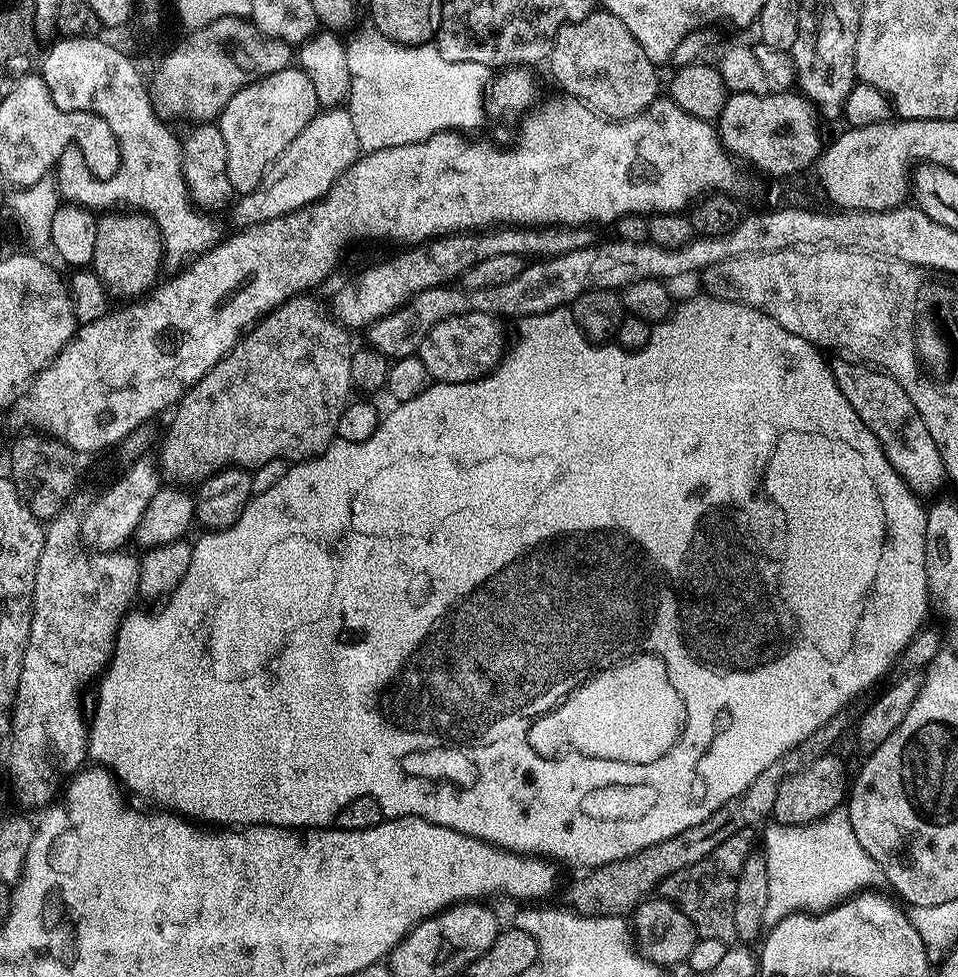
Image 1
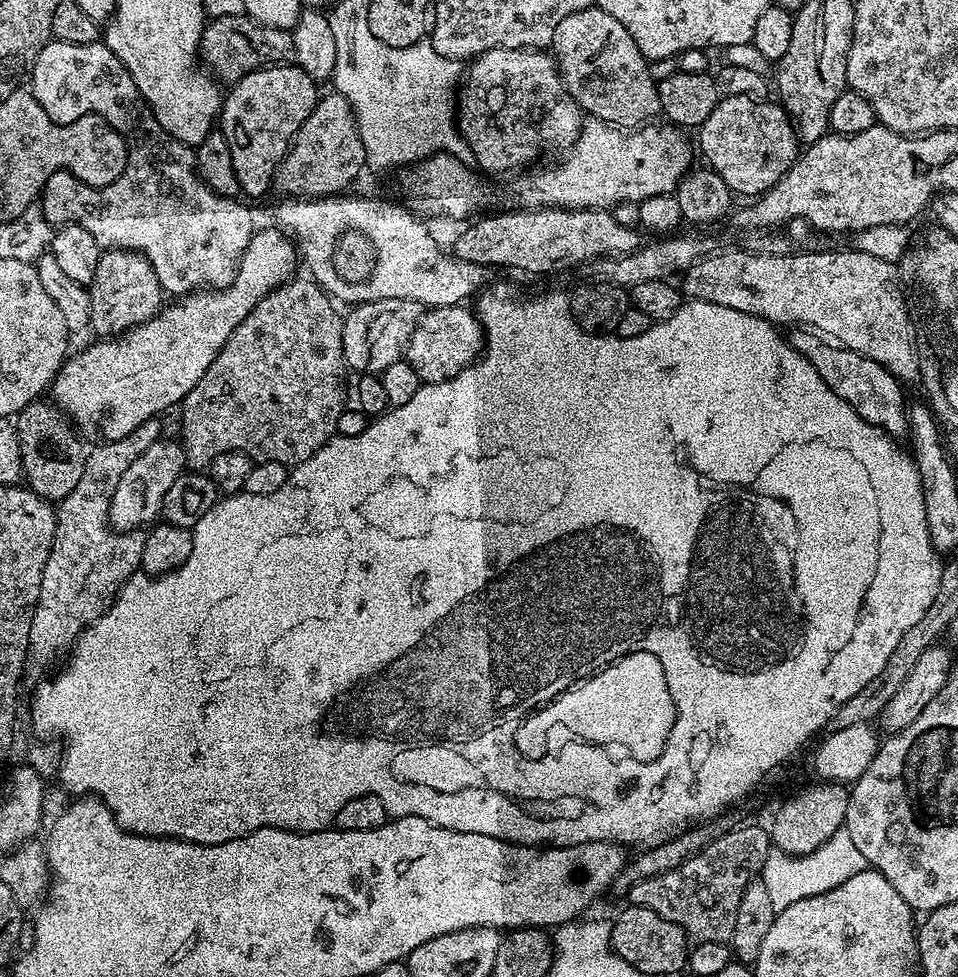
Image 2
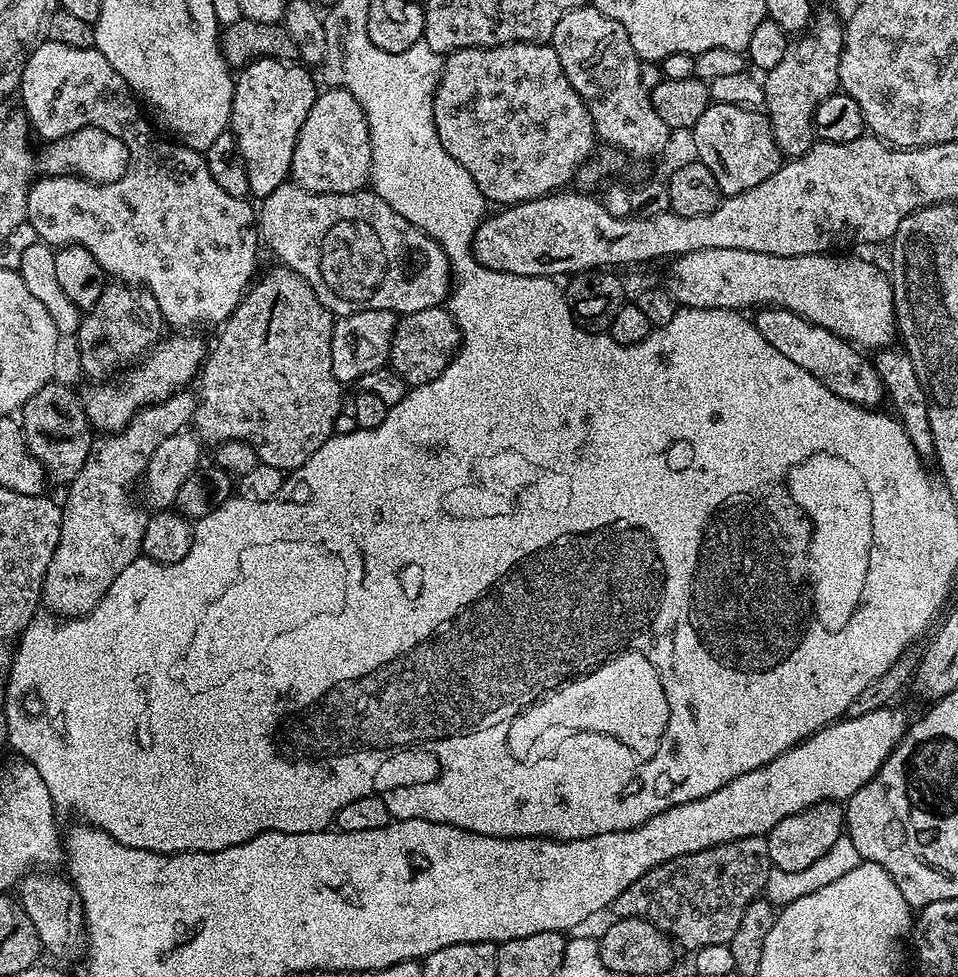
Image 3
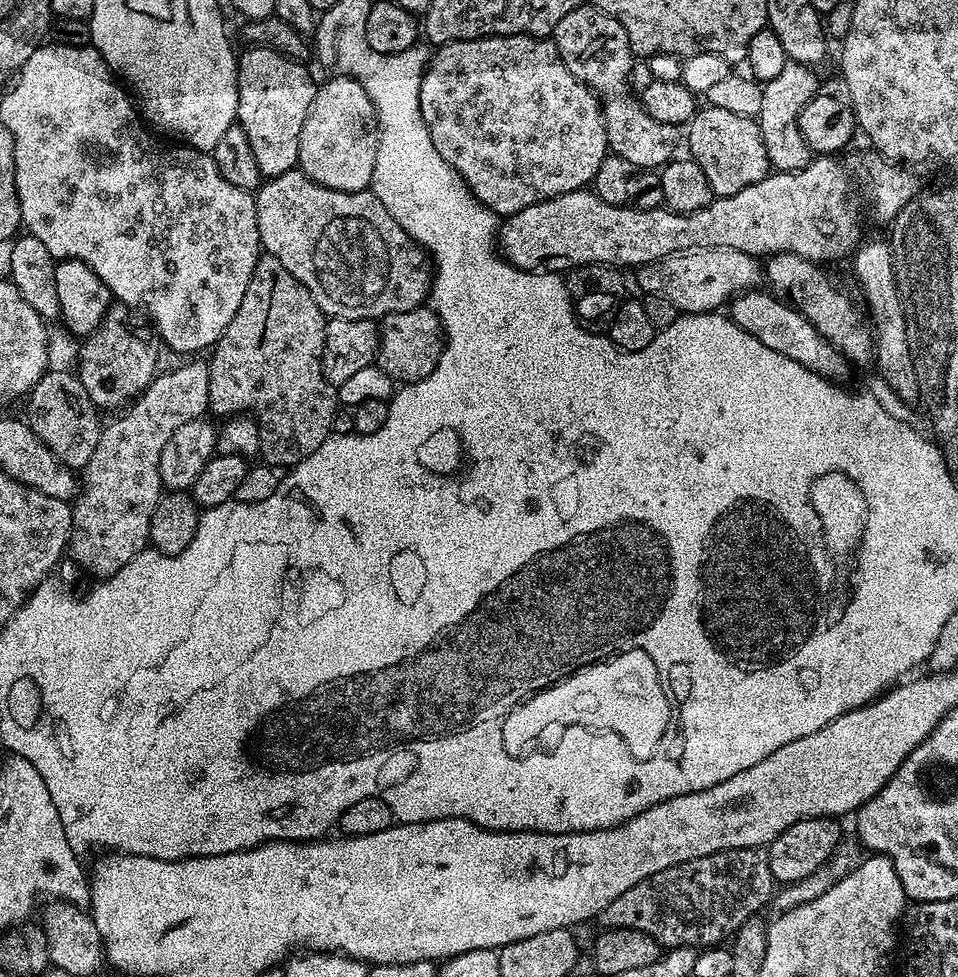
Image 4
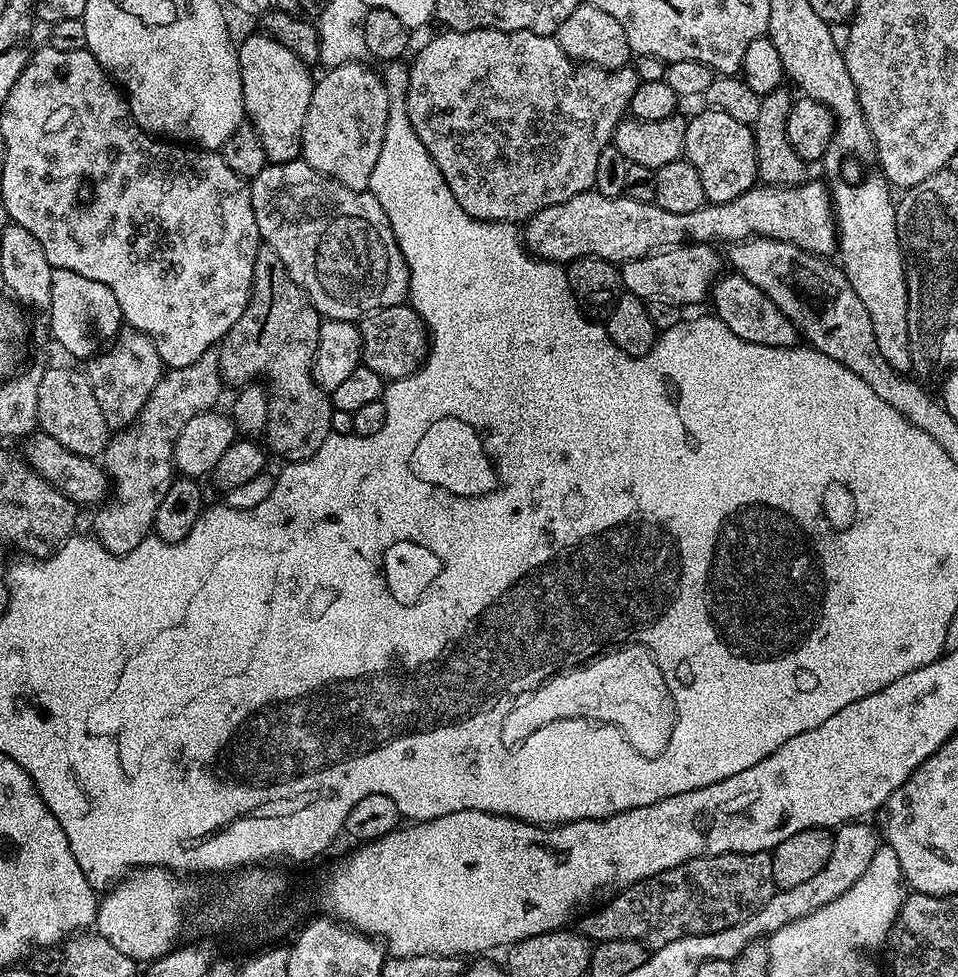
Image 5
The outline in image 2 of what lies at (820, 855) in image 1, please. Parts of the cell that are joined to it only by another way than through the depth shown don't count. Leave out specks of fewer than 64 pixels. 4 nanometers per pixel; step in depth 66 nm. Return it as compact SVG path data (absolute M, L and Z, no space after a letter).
M843 827L839 828L825 844L818 846L818 850L805 856L787 856L782 849L773 847L764 863L762 879L774 906L779 910L786 906L794 906L794 902L802 902L802 898L826 894L842 886L846 878L854 878L854 874L865 871L865 868L858 846L854 846L850 834Z

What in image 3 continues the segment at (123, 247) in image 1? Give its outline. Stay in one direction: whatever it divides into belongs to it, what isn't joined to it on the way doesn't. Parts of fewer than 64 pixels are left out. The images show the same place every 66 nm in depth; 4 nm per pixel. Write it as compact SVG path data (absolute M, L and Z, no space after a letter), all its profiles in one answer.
M123 282L105 283L98 302L87 309L74 335L74 342L80 347L80 364L86 375L96 376L92 378L111 377L115 368L120 370L139 360L161 339L165 328L158 302L143 287Z

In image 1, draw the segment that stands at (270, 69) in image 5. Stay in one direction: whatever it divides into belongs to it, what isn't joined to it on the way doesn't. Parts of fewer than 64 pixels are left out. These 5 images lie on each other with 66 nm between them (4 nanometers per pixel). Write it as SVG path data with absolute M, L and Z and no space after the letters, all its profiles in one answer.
M299 66L278 70L278 74L270 74L238 90L238 94L234 94L230 102L226 102L218 117L222 139L226 142L226 175L230 177L233 193L243 194L254 190L254 186L262 182L274 158L278 158L278 154L282 154L282 150L286 150L286 146L290 146L290 142L294 142L294 138L298 138L298 134L306 130L306 126L316 117L319 108L318 94L314 94L310 78L306 78L306 74Z

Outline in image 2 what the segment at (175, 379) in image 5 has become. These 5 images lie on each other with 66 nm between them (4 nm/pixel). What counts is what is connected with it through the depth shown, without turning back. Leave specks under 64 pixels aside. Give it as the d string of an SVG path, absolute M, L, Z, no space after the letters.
M159 419L147 420L126 438L100 442L87 453L82 478L56 508L54 542L46 570L42 570L42 590L38 590L38 606L30 626L28 655L31 663L48 664L75 644L84 629L92 624L116 599L120 587L140 568L145 533L140 530L118 532L108 523L110 498L118 478L126 474L130 462L156 440L161 439Z

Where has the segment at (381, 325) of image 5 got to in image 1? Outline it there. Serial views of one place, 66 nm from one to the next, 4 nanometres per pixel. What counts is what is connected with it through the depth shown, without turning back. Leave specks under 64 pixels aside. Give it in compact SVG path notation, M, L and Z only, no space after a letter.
M463 312L435 324L420 343L418 355L433 381L461 384L488 375L504 359L504 328L488 312Z

